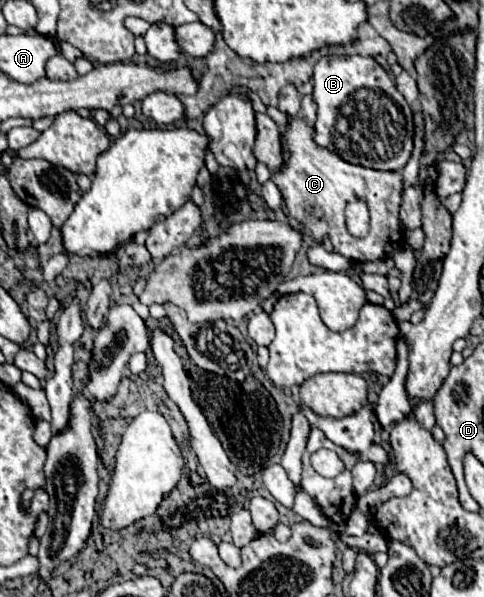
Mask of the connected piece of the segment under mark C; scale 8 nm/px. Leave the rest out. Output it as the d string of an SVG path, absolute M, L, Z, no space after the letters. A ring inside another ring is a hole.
M289 118L287 126L281 132L281 146L283 152L289 154L289 158L283 162L281 170L271 174L271 180L283 194L287 214L309 230L313 242L323 244L323 238L329 238L335 250L353 262L387 258L403 244L399 226L403 182L399 172L373 170L337 158L333 150L317 146L317 142L313 140L313 128L303 118ZM353 198L365 198L369 202L371 228L365 238L351 236L345 226L345 206Z

